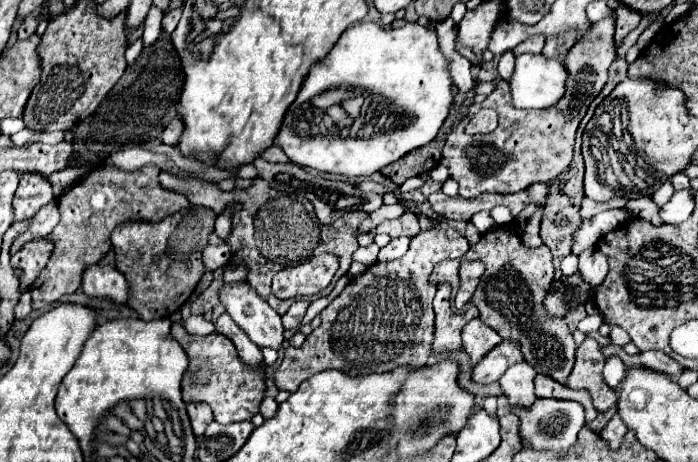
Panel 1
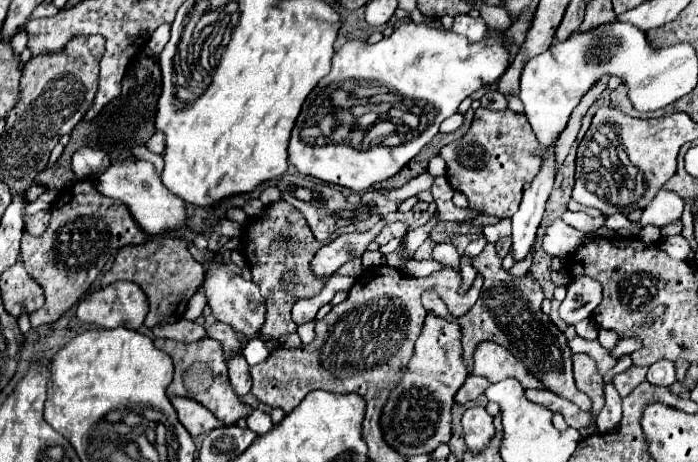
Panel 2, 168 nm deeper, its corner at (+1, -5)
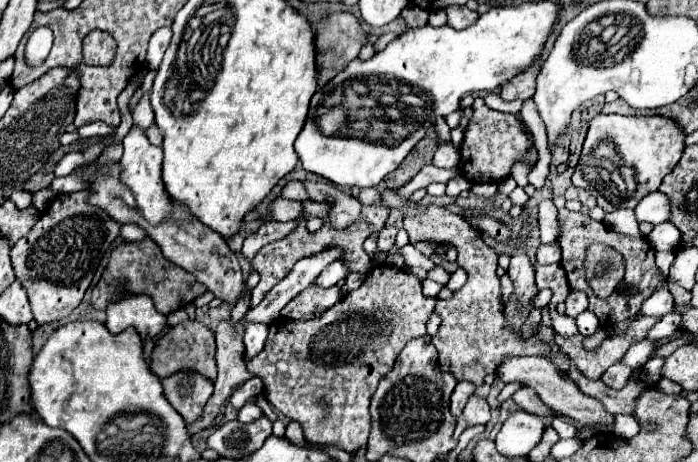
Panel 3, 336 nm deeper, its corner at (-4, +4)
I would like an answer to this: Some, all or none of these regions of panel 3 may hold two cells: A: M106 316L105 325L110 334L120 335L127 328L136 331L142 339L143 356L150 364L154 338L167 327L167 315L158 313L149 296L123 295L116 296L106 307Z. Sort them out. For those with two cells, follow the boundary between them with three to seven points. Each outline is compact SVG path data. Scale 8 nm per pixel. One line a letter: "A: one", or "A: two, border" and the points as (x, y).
A: one

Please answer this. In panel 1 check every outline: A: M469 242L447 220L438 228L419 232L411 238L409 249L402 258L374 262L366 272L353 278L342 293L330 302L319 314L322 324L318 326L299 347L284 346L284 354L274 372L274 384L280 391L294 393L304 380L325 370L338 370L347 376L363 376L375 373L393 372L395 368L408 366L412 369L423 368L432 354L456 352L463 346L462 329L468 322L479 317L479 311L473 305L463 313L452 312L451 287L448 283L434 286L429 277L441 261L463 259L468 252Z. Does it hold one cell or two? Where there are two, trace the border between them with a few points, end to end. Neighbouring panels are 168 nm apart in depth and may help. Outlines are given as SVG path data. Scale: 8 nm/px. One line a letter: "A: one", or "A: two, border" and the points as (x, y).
A: two, border (437, 287), (432, 300), (434, 323), (433, 340), (430, 347), (431, 352)

